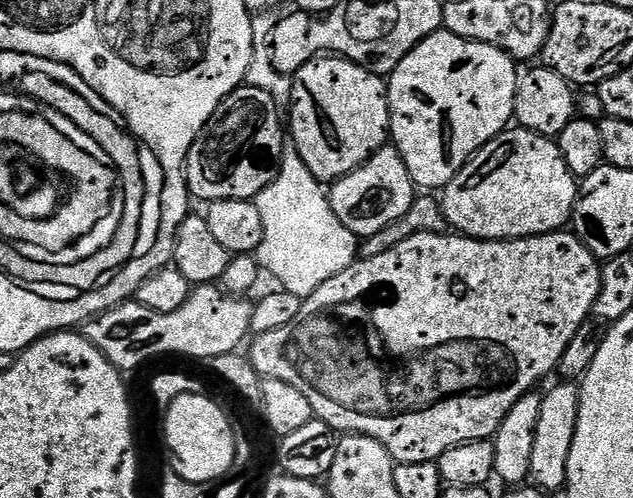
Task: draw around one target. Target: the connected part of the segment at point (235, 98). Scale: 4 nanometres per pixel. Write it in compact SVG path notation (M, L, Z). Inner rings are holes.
M244 86L229 94L221 102L211 121L203 127L203 135L195 141L187 155L187 190L202 202L212 200L254 200L275 181L283 161L285 120L279 117L280 105L265 90Z

